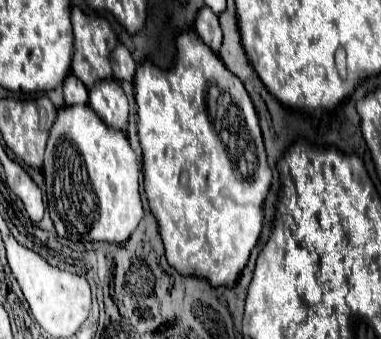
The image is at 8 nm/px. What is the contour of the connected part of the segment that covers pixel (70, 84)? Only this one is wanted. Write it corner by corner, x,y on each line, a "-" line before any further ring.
69,74
63,82
63,94
65,94
65,104
87,104
87,88
75,74

